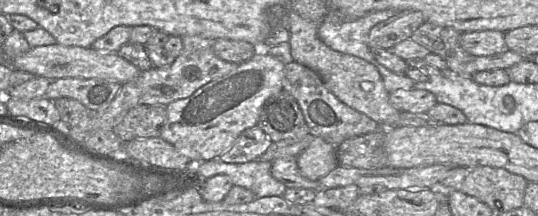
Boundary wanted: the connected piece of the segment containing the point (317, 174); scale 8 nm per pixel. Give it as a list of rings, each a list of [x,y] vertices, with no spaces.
[[[314,138],[296,161],[304,177],[318,181],[338,166],[336,146],[324,139]]]

